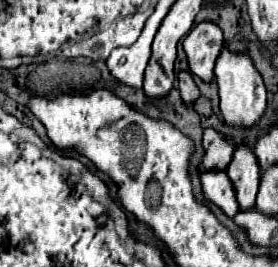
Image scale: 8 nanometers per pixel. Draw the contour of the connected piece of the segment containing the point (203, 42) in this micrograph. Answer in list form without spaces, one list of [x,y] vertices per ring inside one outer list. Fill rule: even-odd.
[[[203,21],[197,27],[193,27],[183,41],[183,49],[189,59],[189,71],[209,83],[213,79],[213,67],[221,43],[223,31],[217,23]]]

